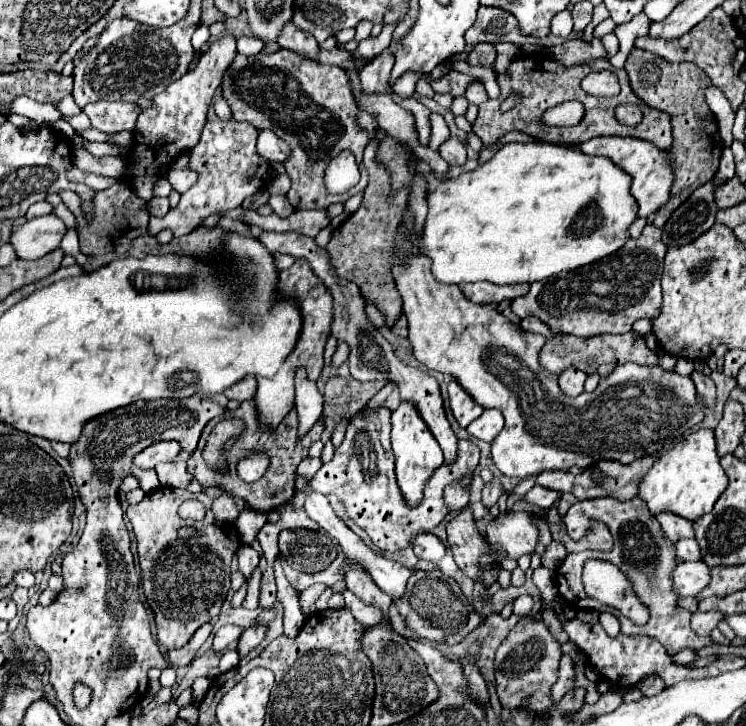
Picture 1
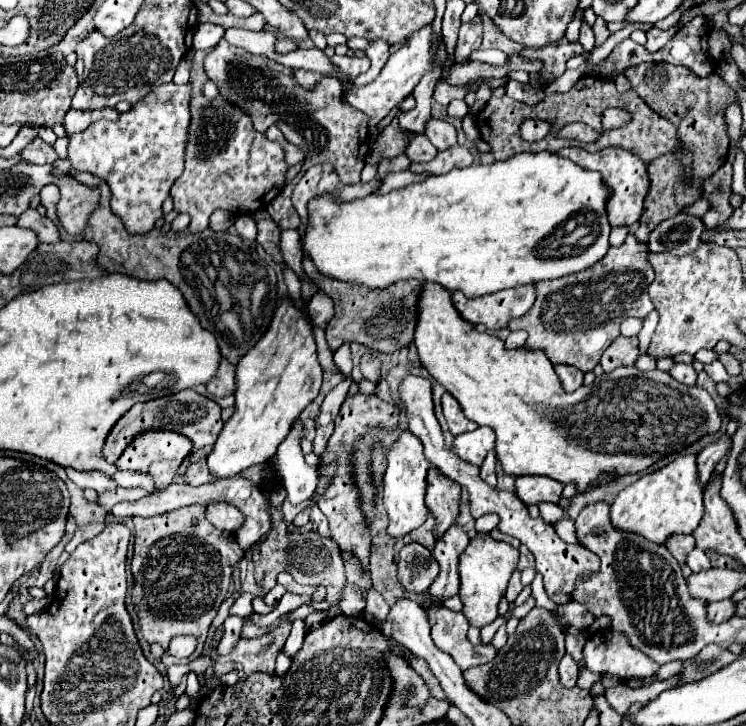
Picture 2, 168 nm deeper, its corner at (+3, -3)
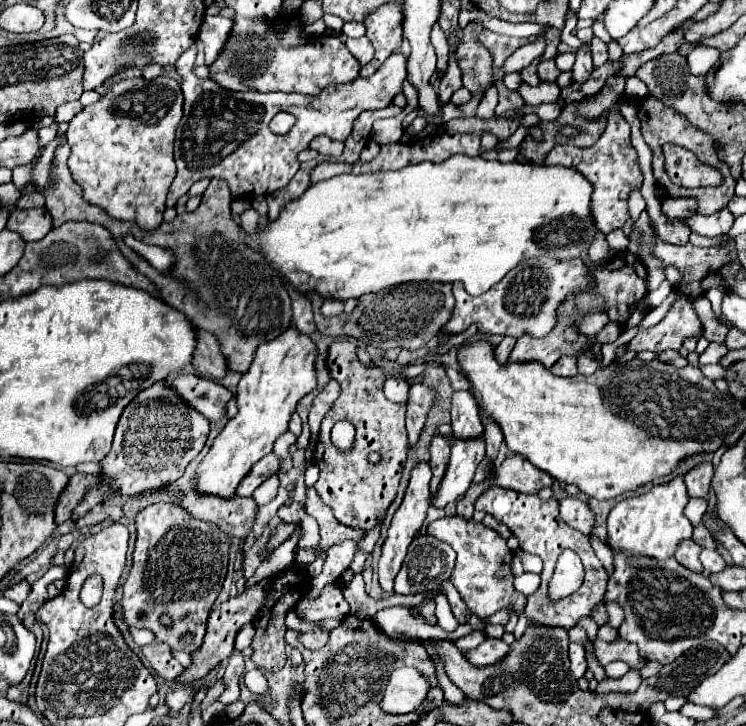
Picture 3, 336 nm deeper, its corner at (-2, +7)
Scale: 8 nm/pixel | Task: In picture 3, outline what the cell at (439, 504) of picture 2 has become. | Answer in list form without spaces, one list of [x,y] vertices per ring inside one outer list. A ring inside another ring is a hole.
[[[435,434],[433,440],[431,440],[431,470],[433,470],[433,478],[431,478],[431,490],[435,492],[437,490],[437,484],[441,482],[441,476],[445,474],[445,468],[447,468],[447,462],[449,462],[449,450],[451,450],[451,442],[449,438],[441,436],[441,434]]]

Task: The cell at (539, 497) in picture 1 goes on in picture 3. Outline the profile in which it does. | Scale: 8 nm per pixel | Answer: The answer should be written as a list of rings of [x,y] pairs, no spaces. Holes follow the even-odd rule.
[[[563,498],[559,504],[561,510],[561,518],[575,530],[583,532],[585,536],[589,536],[593,532],[595,526],[595,514],[589,508],[587,502],[579,500],[579,498]]]

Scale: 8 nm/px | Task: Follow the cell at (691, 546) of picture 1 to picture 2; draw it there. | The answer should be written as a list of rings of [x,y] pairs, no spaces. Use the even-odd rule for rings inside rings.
[[[694,548],[694,550],[686,556],[686,564],[690,566],[692,572],[700,572],[700,570],[708,570],[708,568],[710,568],[710,560],[708,560],[708,556],[704,554],[704,550],[700,550],[700,548]]]

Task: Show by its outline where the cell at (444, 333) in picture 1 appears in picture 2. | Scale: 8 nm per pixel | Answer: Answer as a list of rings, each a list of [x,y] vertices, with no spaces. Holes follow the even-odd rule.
[[[422,282],[418,300],[414,344],[418,348],[420,364],[458,400],[470,420],[478,426],[490,426],[496,432],[496,458],[502,464],[502,470],[512,478],[538,474],[562,484],[576,482],[578,488],[584,490],[588,482],[596,480],[604,472],[616,472],[622,476],[646,470],[660,458],[668,456],[668,448],[670,454],[680,452],[704,434],[720,428],[720,416],[712,396],[698,386],[688,388],[676,382],[668,372],[640,372],[634,366],[620,366],[614,372],[598,376],[592,386],[580,386],[576,392],[568,394],[544,350],[532,350],[526,346],[508,350],[498,336],[478,332],[476,326],[464,320],[454,308],[450,290],[434,282]],[[634,382],[648,382],[648,392],[636,388]]]

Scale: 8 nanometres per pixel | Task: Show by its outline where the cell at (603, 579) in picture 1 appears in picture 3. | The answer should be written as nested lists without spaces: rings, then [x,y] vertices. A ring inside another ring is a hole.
[[[617,638],[617,642],[613,642],[613,644],[607,644],[603,640],[595,640],[593,646],[595,646],[595,654],[603,666],[607,666],[609,662],[615,662],[615,660],[623,660],[631,668],[639,670],[645,664],[645,660],[639,658],[637,646],[625,644],[625,640],[621,640],[621,638]]]

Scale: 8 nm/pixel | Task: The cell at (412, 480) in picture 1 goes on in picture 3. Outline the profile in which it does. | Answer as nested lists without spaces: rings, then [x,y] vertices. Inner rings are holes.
[[[425,462],[417,464],[413,468],[413,472],[411,472],[411,480],[409,480],[405,498],[403,498],[399,510],[395,512],[395,516],[391,520],[387,538],[383,542],[383,552],[381,552],[381,558],[379,558],[379,570],[377,570],[377,574],[379,574],[379,586],[387,594],[393,592],[393,580],[395,580],[397,572],[401,570],[401,564],[403,564],[405,554],[407,554],[407,548],[413,542],[415,534],[421,530],[425,514],[429,510],[429,496],[431,496],[431,492],[429,492],[429,480],[431,480],[431,468],[429,468],[429,464],[425,464]]]

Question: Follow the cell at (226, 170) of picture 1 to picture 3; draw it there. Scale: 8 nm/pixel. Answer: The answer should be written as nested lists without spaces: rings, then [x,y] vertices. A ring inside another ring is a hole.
[[[187,56],[177,60],[177,72],[181,76],[183,90],[183,118],[175,132],[175,164],[177,176],[167,194],[167,206],[173,208],[177,200],[187,194],[193,182],[201,178],[219,176],[227,180],[231,194],[237,198],[257,198],[271,194],[295,176],[299,170],[297,154],[309,148],[315,136],[329,136],[345,142],[353,130],[353,122],[363,110],[379,110],[393,102],[401,92],[407,78],[405,56],[389,56],[381,68],[369,78],[357,78],[353,84],[337,84],[325,88],[319,96],[285,94],[285,92],[229,92],[213,80],[201,80],[187,68]],[[277,112],[289,112],[297,118],[295,126],[285,134],[273,134],[269,122]]]

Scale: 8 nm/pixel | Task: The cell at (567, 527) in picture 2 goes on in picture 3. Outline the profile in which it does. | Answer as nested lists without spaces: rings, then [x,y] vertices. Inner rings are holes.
[[[591,536],[591,544],[593,544],[595,554],[597,554],[597,558],[601,560],[603,568],[607,570],[607,574],[611,574],[611,572],[613,572],[613,552],[609,550],[607,544],[603,544],[603,542],[601,542],[599,538],[595,538],[595,536]]]

